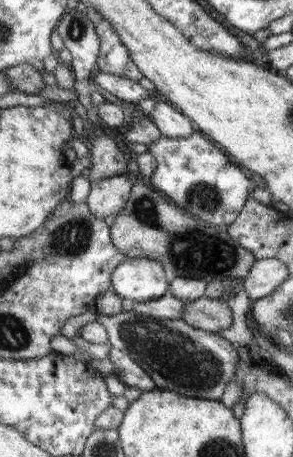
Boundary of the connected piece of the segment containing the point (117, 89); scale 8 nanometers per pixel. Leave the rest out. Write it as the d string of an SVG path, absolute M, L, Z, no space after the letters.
M98 72L98 74L91 74L90 80L131 106L134 103L138 103L141 98L148 98L150 96L149 90L123 76Z

